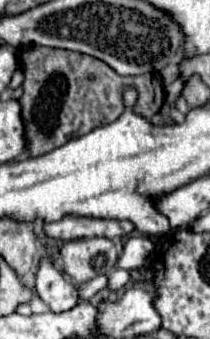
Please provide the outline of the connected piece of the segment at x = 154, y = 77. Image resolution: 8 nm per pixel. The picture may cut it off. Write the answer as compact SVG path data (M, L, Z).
M36 45L22 47L20 61L24 71L24 83L22 83L24 95L20 97L20 103L30 157L44 155L64 145L68 139L76 135L82 135L94 127L116 121L124 111L124 99L122 99L124 87L136 87L138 101L134 105L134 111L142 117L150 119L164 103L164 87L158 73L122 77L96 57Z

